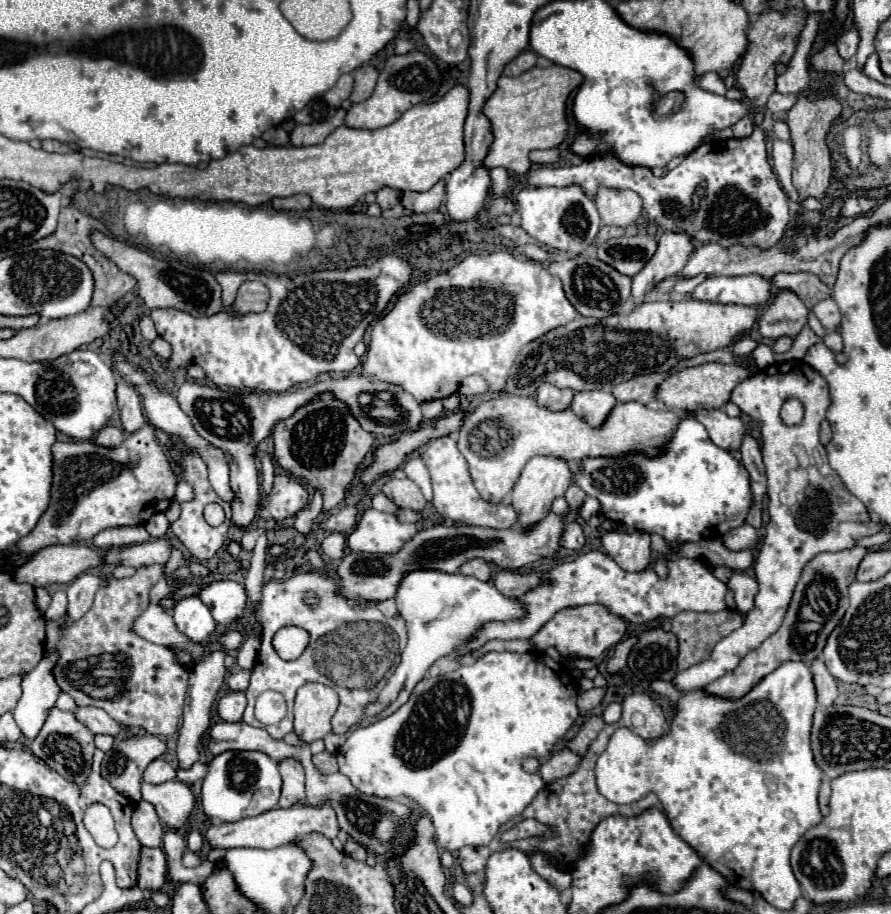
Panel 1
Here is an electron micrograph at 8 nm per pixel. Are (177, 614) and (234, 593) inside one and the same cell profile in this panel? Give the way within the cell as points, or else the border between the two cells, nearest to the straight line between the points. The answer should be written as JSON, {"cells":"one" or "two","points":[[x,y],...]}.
{"cells":"two","points":[[194,595],[195,597],[199,597],[200,600],[203,600],[204,604],[208,605],[212,618],[214,618],[214,620],[218,624]]}

